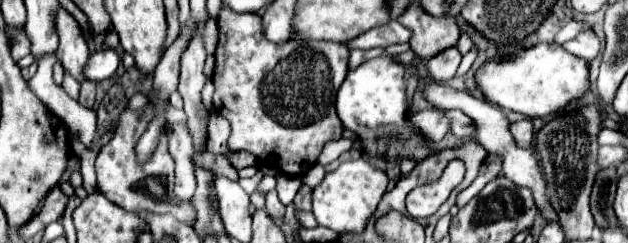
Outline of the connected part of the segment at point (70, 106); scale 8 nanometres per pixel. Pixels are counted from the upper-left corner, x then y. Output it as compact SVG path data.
M45 54L45 58L39 58L39 70L37 74L29 80L29 88L43 100L43 104L55 114L59 116L71 134L79 134L81 142L85 144L85 148L89 148L93 144L95 138L95 112L89 108L83 108L79 102L71 100L65 90L61 86L57 86L53 82L51 70L53 64L57 62L55 54Z

